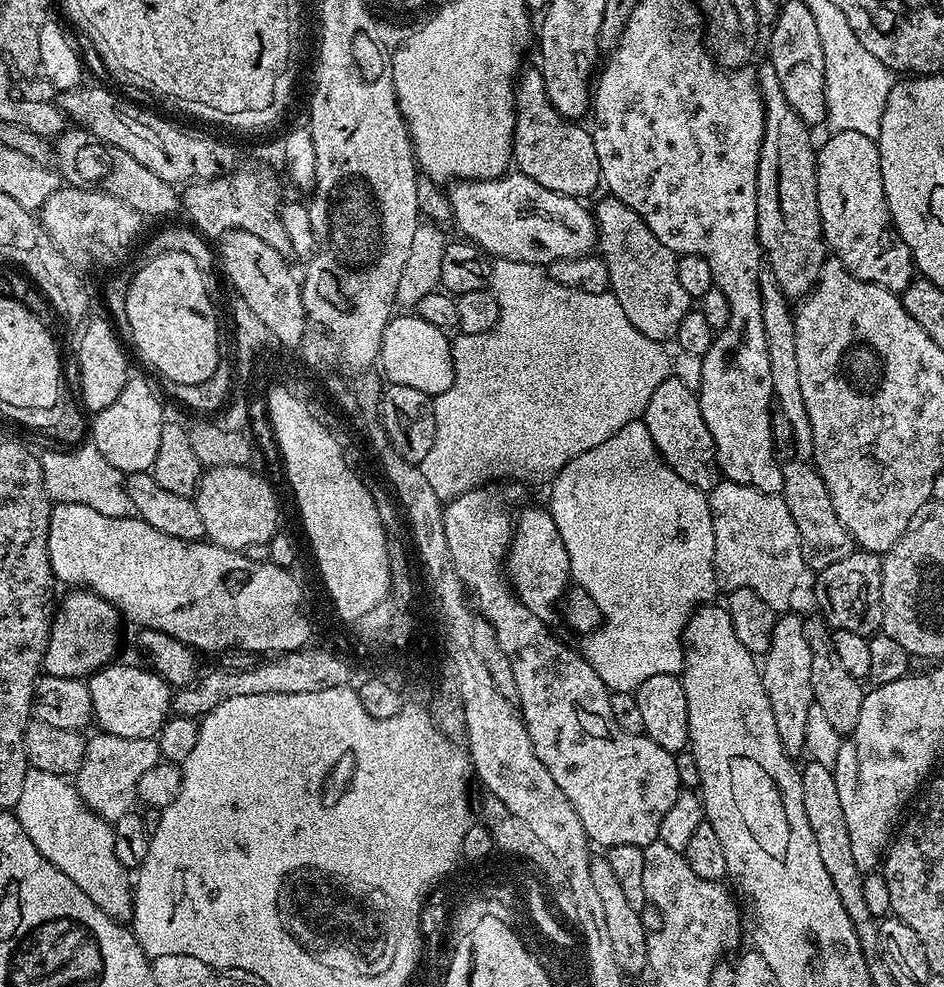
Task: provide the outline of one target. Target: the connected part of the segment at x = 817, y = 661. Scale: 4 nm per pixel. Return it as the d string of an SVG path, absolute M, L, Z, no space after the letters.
M816 614L812 617L809 615L805 619L804 629L810 642L810 686L813 701L822 706L822 714L826 714L830 726L834 726L836 733L842 738L847 738L854 726L858 726L858 714L862 714L865 689L860 689L861 681L845 670L843 663L838 659L838 654L834 650L833 629L829 628L823 618Z

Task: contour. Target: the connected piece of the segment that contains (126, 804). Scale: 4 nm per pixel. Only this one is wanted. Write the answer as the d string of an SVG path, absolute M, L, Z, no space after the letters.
M102 731L95 735L88 740L84 761L80 771L75 773L74 783L80 797L93 812L97 812L103 820L115 822L122 818L122 814L133 811L138 800L138 780L146 774L146 770L150 770L150 766L161 763L162 757L155 739L118 738Z

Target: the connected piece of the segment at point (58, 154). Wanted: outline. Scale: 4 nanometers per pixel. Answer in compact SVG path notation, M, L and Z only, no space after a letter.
M79 126L65 129L55 141L54 160L61 177L71 187L108 192L142 216L170 216L181 211L182 196L175 185L163 182L158 174L147 169L126 150L102 142L92 132Z

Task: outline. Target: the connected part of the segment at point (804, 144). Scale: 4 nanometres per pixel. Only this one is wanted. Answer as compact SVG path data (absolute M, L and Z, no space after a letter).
M767 62L761 64L758 83L764 103L764 133L756 179L756 235L760 238L767 271L772 273L776 285L788 298L803 298L815 286L826 259L824 231L816 201L817 149L814 144L812 148L809 125L794 114L794 106L786 102L774 66Z

